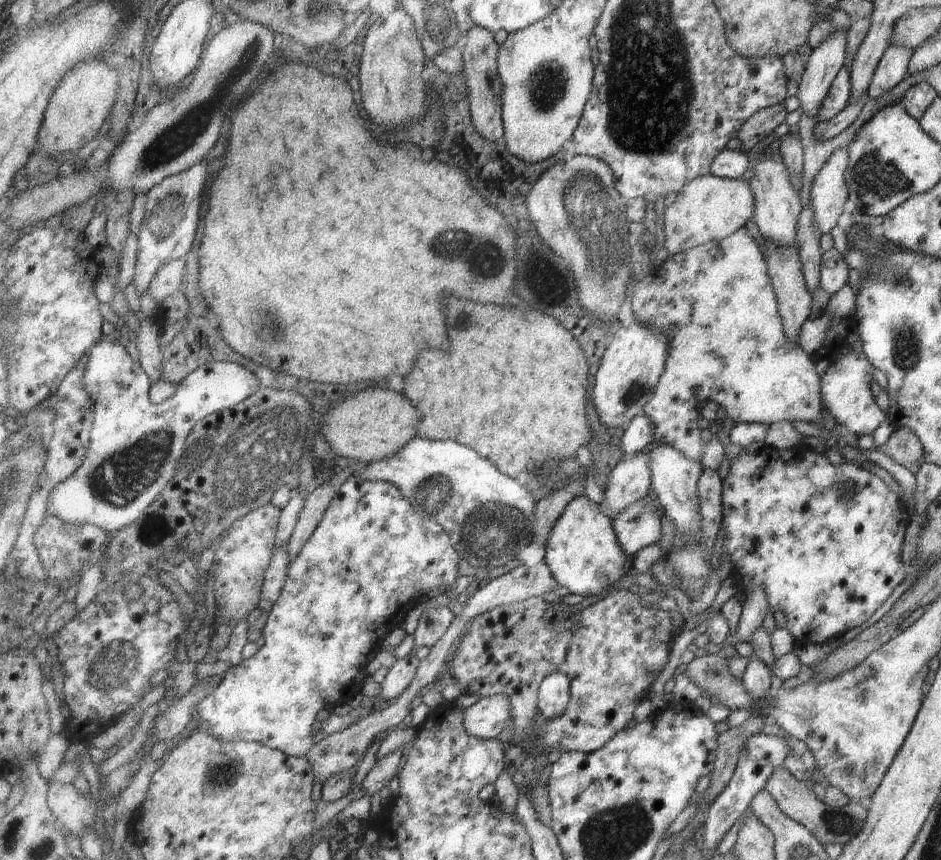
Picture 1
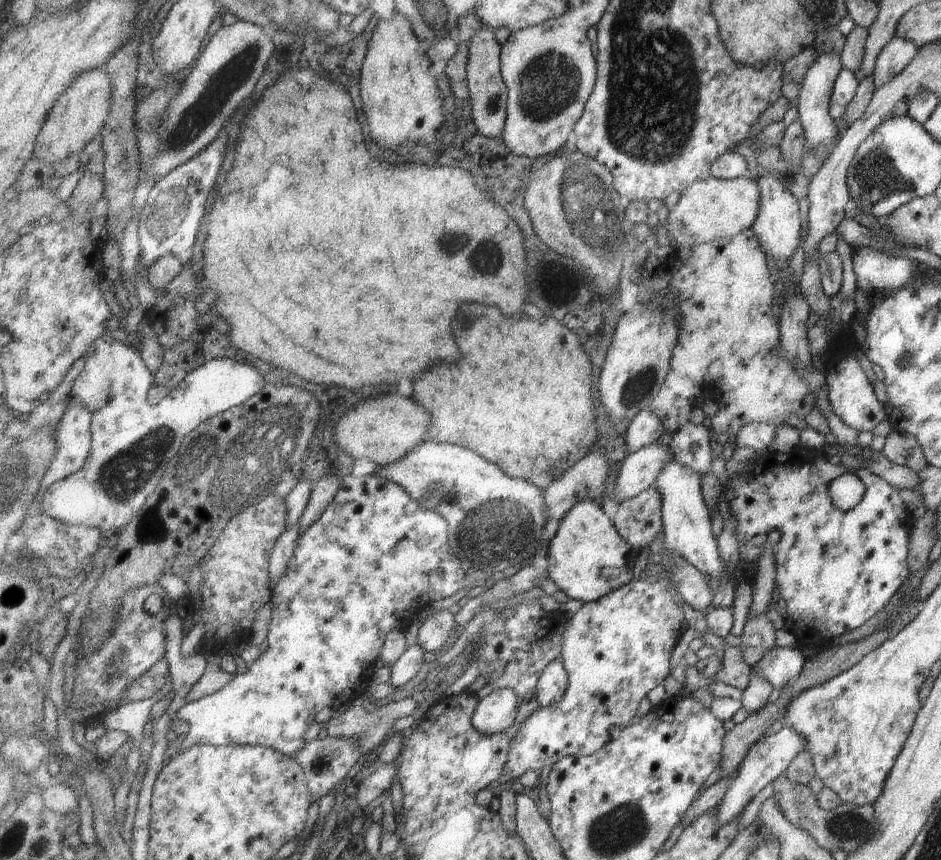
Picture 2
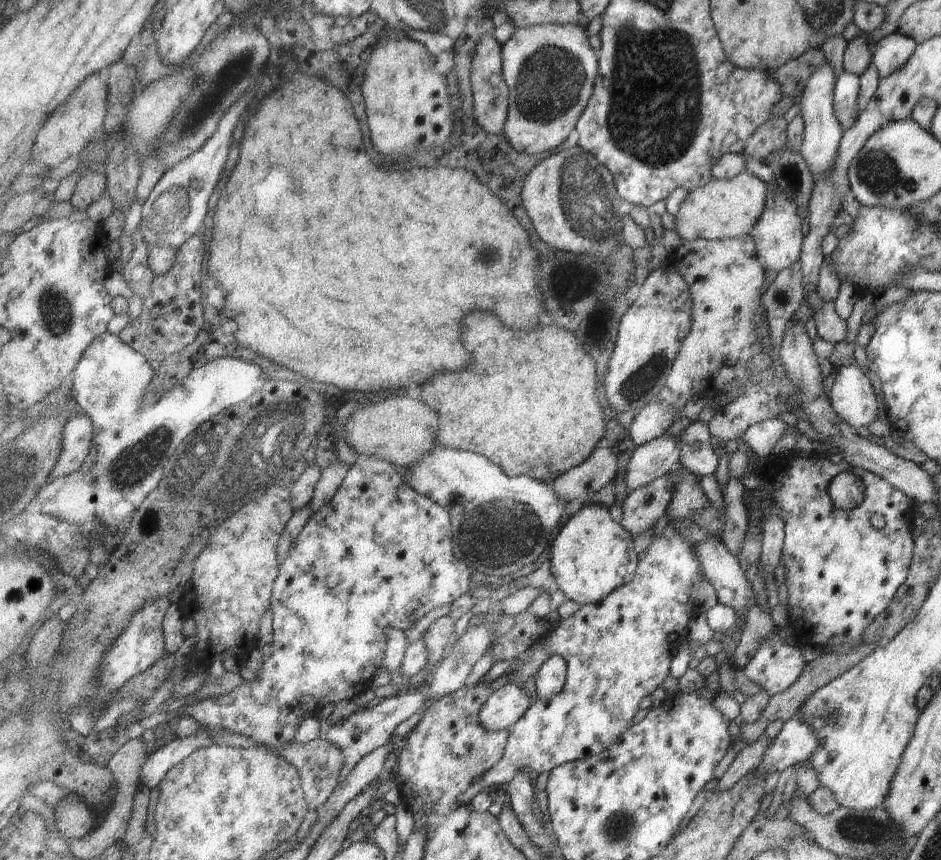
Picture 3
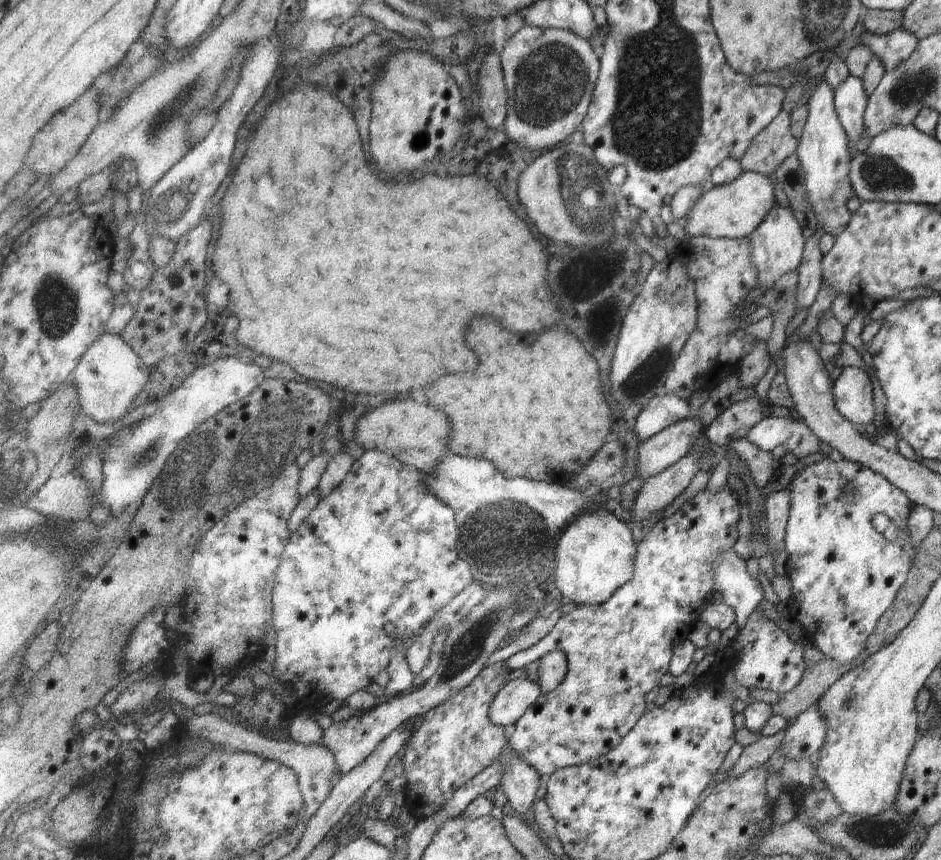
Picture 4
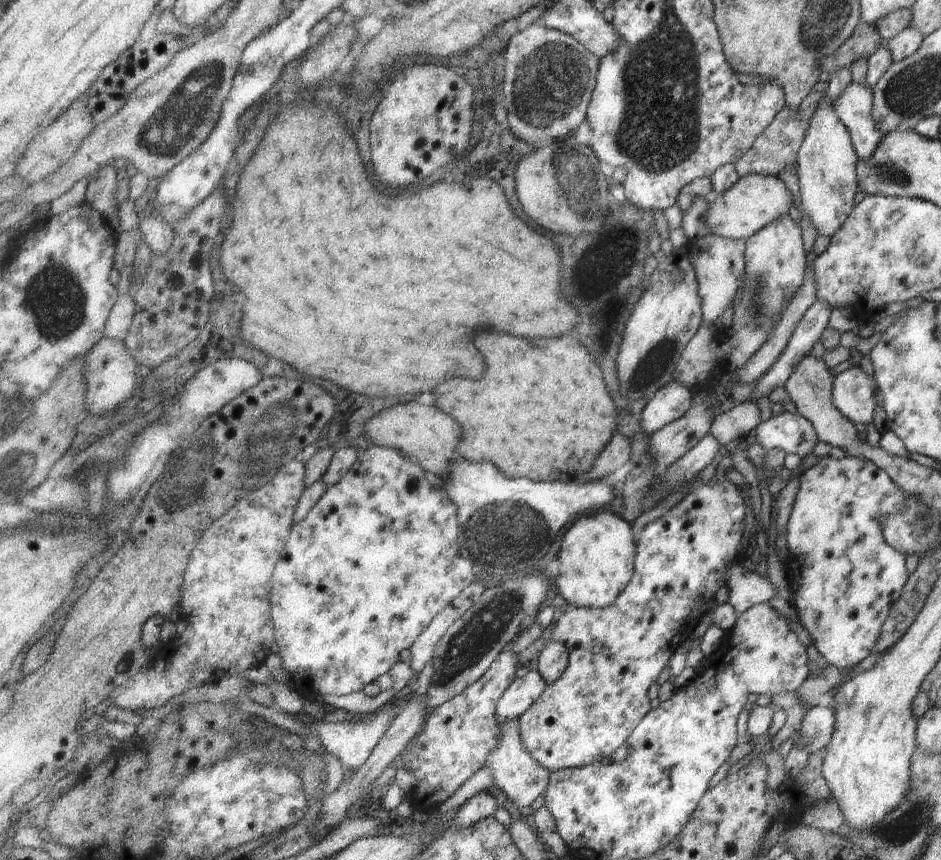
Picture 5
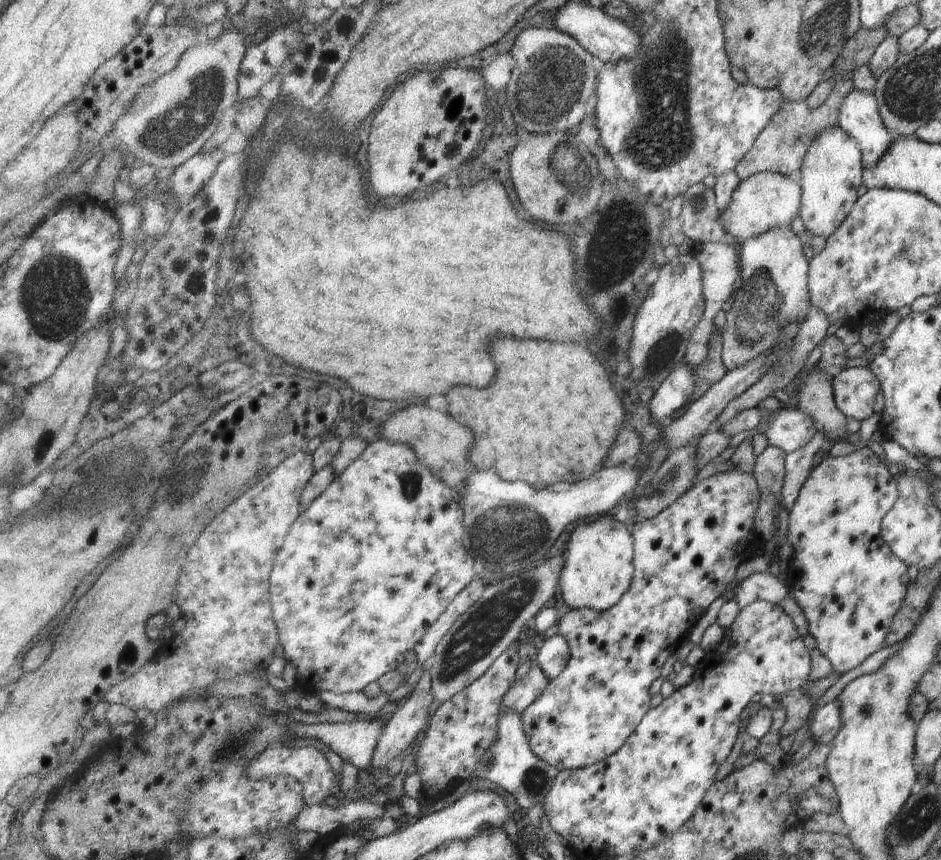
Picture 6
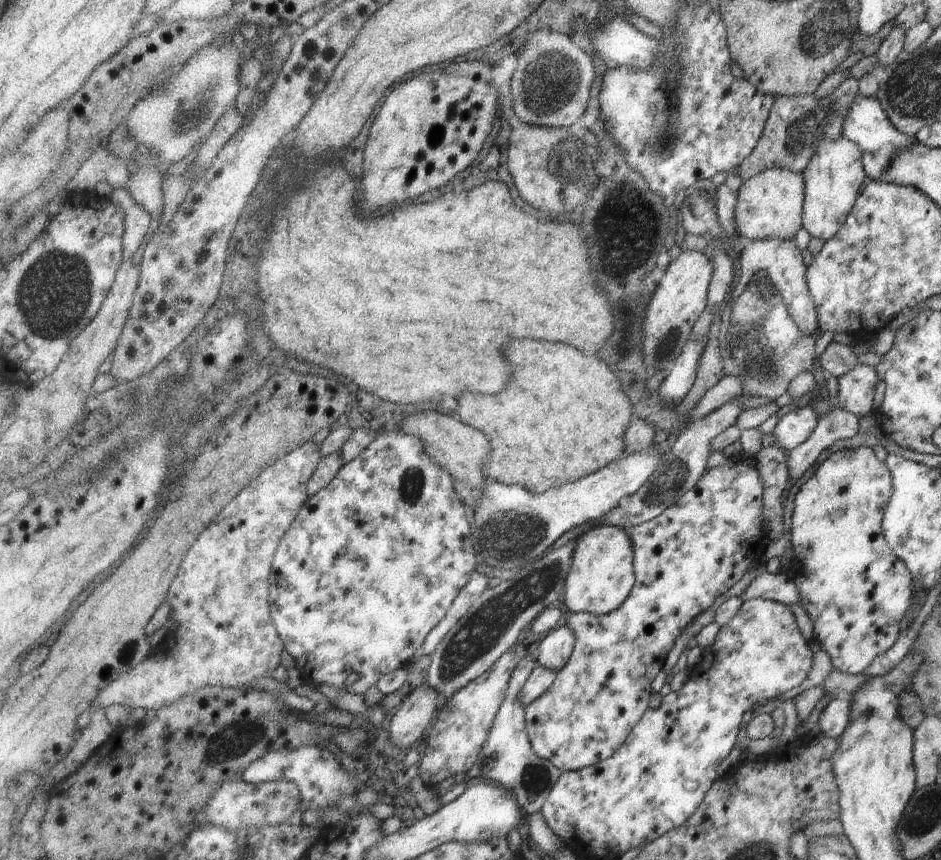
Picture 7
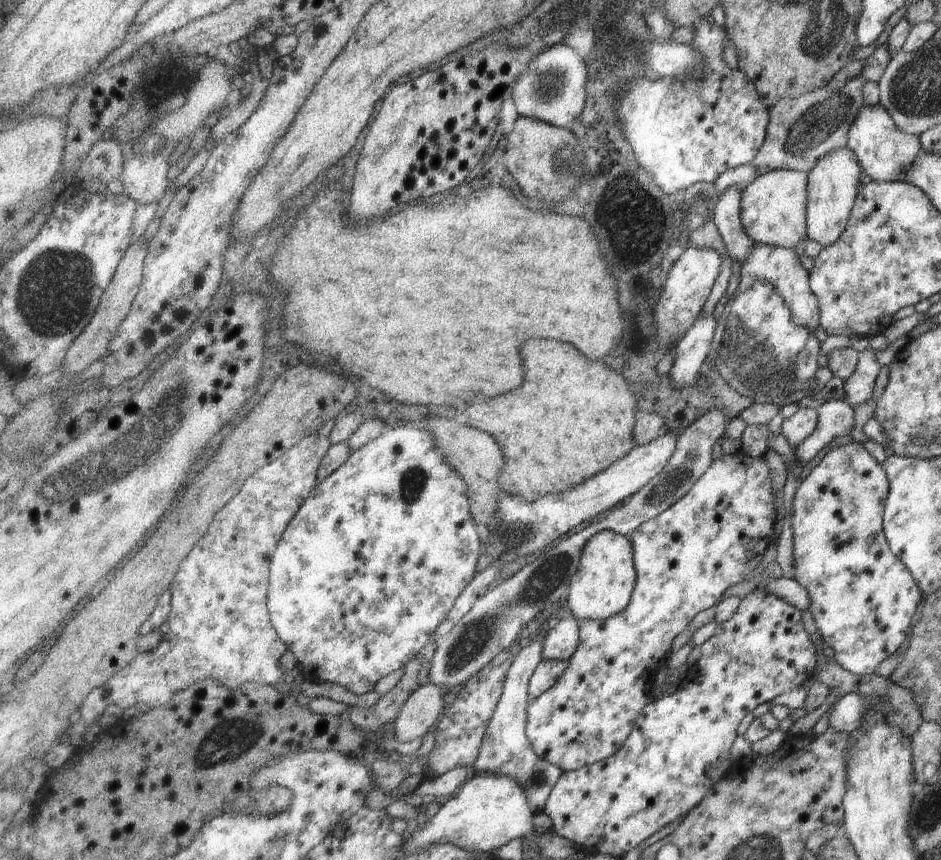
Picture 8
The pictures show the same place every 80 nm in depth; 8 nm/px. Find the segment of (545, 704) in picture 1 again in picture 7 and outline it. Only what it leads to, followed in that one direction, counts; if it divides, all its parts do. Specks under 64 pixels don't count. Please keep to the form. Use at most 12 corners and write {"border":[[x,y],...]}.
{"border":[[566,622],[542,637],[538,664],[553,670],[569,663],[576,633]]}

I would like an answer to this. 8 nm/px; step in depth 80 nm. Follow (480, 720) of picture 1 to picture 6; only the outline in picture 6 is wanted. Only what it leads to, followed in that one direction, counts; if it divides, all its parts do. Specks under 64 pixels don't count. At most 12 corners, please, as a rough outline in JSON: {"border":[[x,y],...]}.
{"border":[[537,663],[516,680],[501,714],[523,714],[551,682]]}

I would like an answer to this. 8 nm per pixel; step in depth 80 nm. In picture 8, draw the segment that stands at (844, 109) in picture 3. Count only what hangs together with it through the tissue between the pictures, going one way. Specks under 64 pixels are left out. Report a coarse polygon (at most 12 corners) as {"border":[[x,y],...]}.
{"border":[[862,105],[846,148],[864,179],[905,183],[921,146],[883,108]]}

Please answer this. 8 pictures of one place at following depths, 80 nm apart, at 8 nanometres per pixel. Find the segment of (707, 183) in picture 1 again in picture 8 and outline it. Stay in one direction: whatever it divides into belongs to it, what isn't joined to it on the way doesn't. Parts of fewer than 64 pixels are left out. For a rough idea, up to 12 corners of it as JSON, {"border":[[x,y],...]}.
{"border":[[779,169],[742,192],[757,244],[807,238],[808,174]]}

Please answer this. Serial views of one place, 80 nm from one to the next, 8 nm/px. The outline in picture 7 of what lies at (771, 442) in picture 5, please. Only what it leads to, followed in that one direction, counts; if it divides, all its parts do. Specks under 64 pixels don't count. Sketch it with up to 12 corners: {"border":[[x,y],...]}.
{"border":[[807,405],[779,418],[772,434],[776,446],[800,446],[816,426]]}

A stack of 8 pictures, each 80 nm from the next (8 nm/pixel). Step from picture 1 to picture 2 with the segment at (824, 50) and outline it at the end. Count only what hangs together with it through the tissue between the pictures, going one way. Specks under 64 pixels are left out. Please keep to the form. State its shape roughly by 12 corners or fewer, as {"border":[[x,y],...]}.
{"border":[[818,53],[795,98],[810,145],[837,134],[828,100],[839,54]]}

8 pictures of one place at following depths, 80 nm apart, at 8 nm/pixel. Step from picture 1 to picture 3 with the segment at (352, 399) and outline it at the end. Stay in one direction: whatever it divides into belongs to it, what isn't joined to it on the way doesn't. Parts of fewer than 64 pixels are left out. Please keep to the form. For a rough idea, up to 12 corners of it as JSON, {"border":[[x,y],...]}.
{"border":[[407,396],[354,412],[359,454],[411,467],[435,451],[439,416]]}

